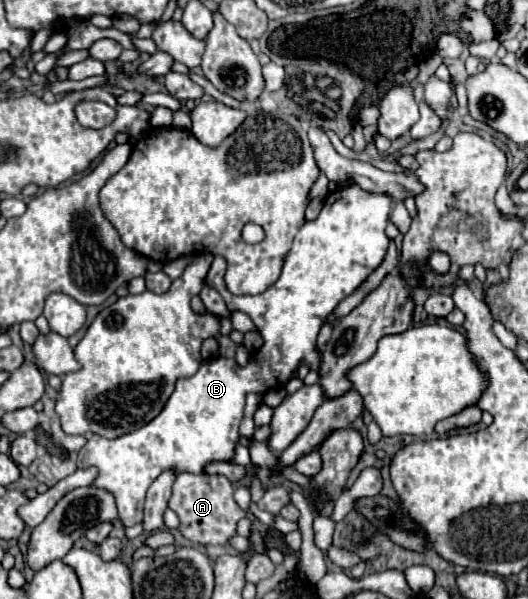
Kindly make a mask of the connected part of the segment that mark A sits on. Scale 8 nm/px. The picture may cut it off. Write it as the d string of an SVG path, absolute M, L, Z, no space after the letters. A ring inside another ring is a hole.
M180 473L174 481L174 491L168 507L178 515L178 531L200 545L226 545L236 535L236 525L246 511L234 501L234 487L224 475L196 475Z

